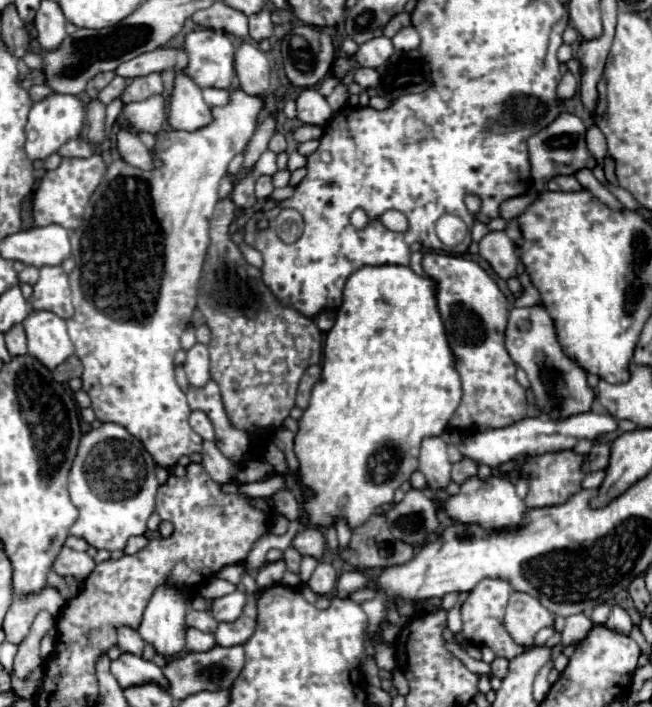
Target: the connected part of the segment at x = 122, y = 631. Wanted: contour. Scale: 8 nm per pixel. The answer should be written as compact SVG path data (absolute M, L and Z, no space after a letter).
M129 626L119 628L119 648L121 648L121 652L131 652L131 654L139 656L143 652L143 646L145 646L145 642L135 628L129 628Z

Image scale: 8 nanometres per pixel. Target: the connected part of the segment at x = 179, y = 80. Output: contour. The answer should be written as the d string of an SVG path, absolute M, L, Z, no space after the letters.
M183 70L175 72L167 104L167 124L173 130L197 130L211 122L211 110L203 102L201 88Z

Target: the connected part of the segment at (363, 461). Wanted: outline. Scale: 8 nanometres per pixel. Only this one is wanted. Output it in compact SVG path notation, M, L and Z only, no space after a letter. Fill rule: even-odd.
M395 264L363 266L355 274L351 274L351 278L345 284L343 304L337 308L337 320L335 320L333 328L325 335L321 382L319 382L319 386L313 388L309 408L303 412L303 418L299 420L299 432L295 434L295 454L301 462L301 468L299 468L301 482L317 492L315 502L311 502L311 500L305 502L305 512L307 512L307 516L313 524L329 526L335 518L347 518L349 526L355 528L355 526L361 526L373 514L373 510L377 506L393 502L395 490L403 482L407 482L411 478L411 474L419 468L421 440L425 436L439 436L447 428L451 416L455 414L455 410L461 402L461 378L459 378L459 372L455 368L455 362L457 362L457 358L455 358L455 354L453 354L453 350L447 342L443 318L439 314L437 284L435 284L433 278L429 278L425 274L419 276L409 266L395 266Z

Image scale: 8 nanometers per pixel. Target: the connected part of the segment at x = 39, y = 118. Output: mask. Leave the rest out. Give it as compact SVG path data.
M51 94L43 98L41 102L35 102L31 106L27 124L25 124L25 152L31 160L45 160L47 156L55 154L59 146L63 146L67 140L79 138L83 130L83 120L85 120L85 106L77 96L61 96L61 94Z

